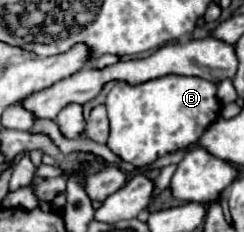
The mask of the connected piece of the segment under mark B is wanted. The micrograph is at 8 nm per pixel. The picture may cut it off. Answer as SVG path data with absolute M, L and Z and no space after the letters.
M163 76L139 86L117 82L109 90L105 106L111 122L107 146L113 154L133 166L151 164L167 152L197 142L207 126L221 114L217 84L195 76Z

